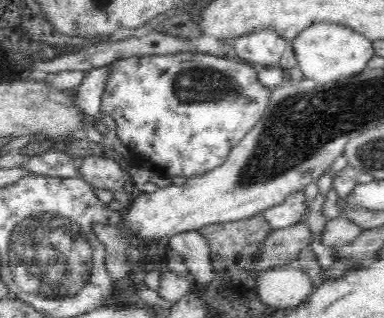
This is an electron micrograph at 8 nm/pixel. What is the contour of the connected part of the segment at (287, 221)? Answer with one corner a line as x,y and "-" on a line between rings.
303,193
295,194
283,203
263,209
260,214
267,220
267,225
272,230
291,227
300,221
304,213
304,198

